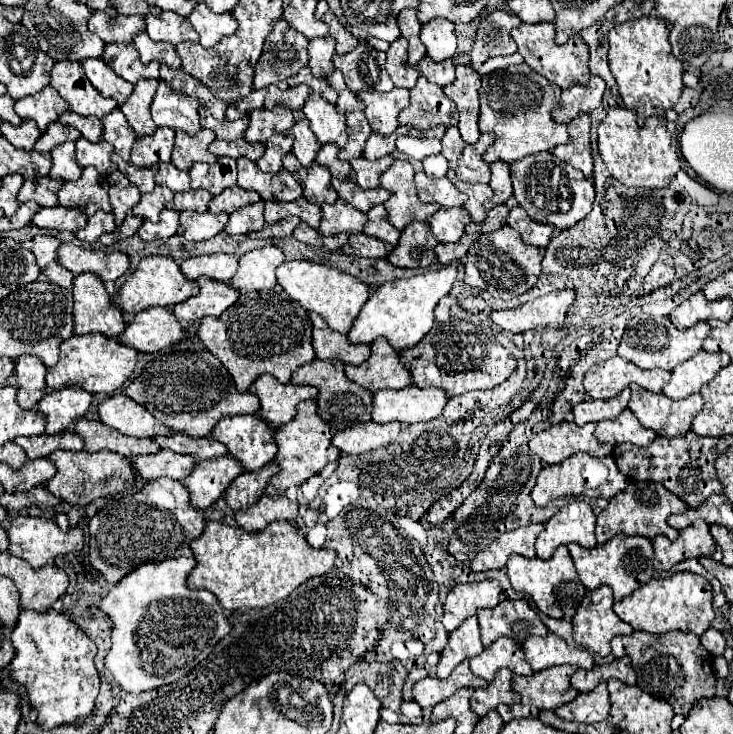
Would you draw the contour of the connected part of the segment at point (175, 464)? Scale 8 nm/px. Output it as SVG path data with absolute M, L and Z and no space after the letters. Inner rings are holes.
M160 450L158 454L152 456L138 456L132 460L134 468L140 472L142 478L154 480L168 476L172 480L184 480L190 476L196 460L194 456L188 454L176 454L172 450Z

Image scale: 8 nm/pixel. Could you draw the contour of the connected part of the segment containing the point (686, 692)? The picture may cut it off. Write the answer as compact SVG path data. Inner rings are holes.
M632 632L630 636L616 636L612 640L612 654L616 658L630 656L632 668L638 676L638 686L650 692L654 698L668 700L676 714L688 714L690 708L702 700L712 698L716 690L716 676L712 670L712 654L702 646L694 634L668 632L668 634L646 634Z

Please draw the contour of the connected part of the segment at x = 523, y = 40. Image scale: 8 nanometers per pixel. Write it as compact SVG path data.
M550 22L540 24L520 24L512 32L514 42L518 44L518 52L524 56L524 62L534 68L534 72L546 76L552 84L560 88L570 88L574 84L586 84L590 80L588 74L588 46L580 36L572 36L564 46L554 42L554 26Z

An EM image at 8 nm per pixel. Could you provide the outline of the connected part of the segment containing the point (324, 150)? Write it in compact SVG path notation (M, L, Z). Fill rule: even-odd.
M322 144L322 148L318 150L318 156L316 156L316 162L324 164L324 166L332 166L334 162L338 162L338 150L340 150L338 144Z

